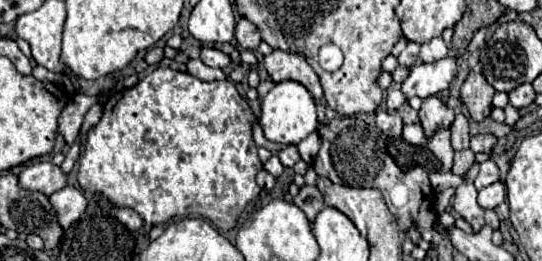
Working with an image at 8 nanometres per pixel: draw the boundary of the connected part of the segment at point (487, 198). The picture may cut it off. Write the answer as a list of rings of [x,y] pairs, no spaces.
[[[501,181],[485,187],[479,191],[479,197],[477,197],[477,203],[483,207],[483,209],[495,209],[499,207],[501,203],[505,201],[505,187]]]

